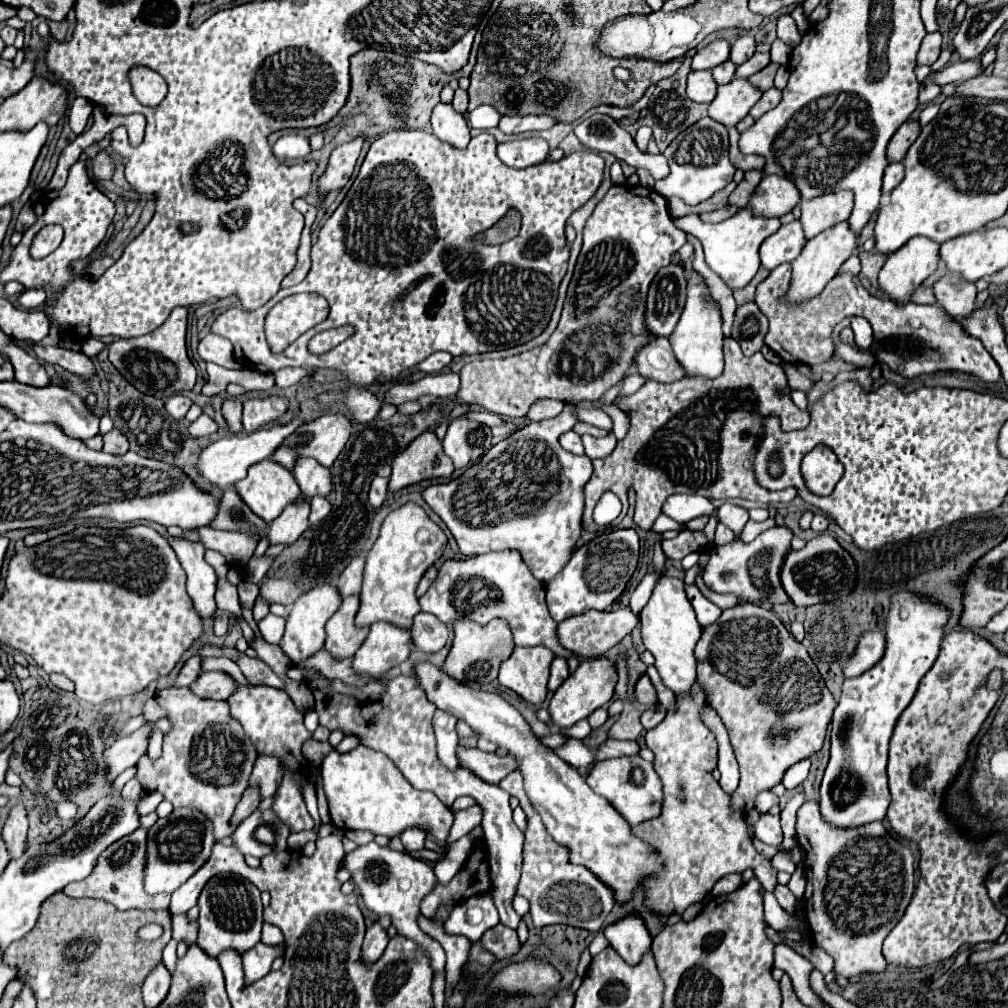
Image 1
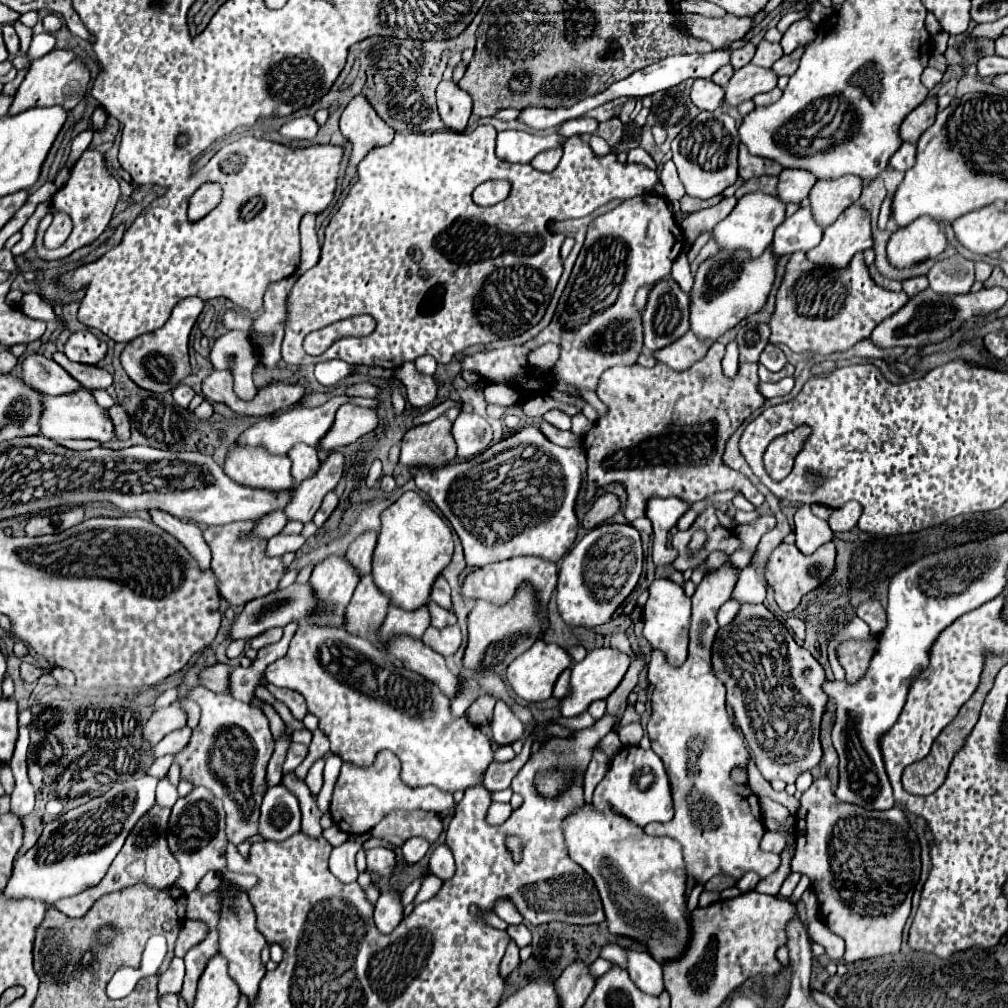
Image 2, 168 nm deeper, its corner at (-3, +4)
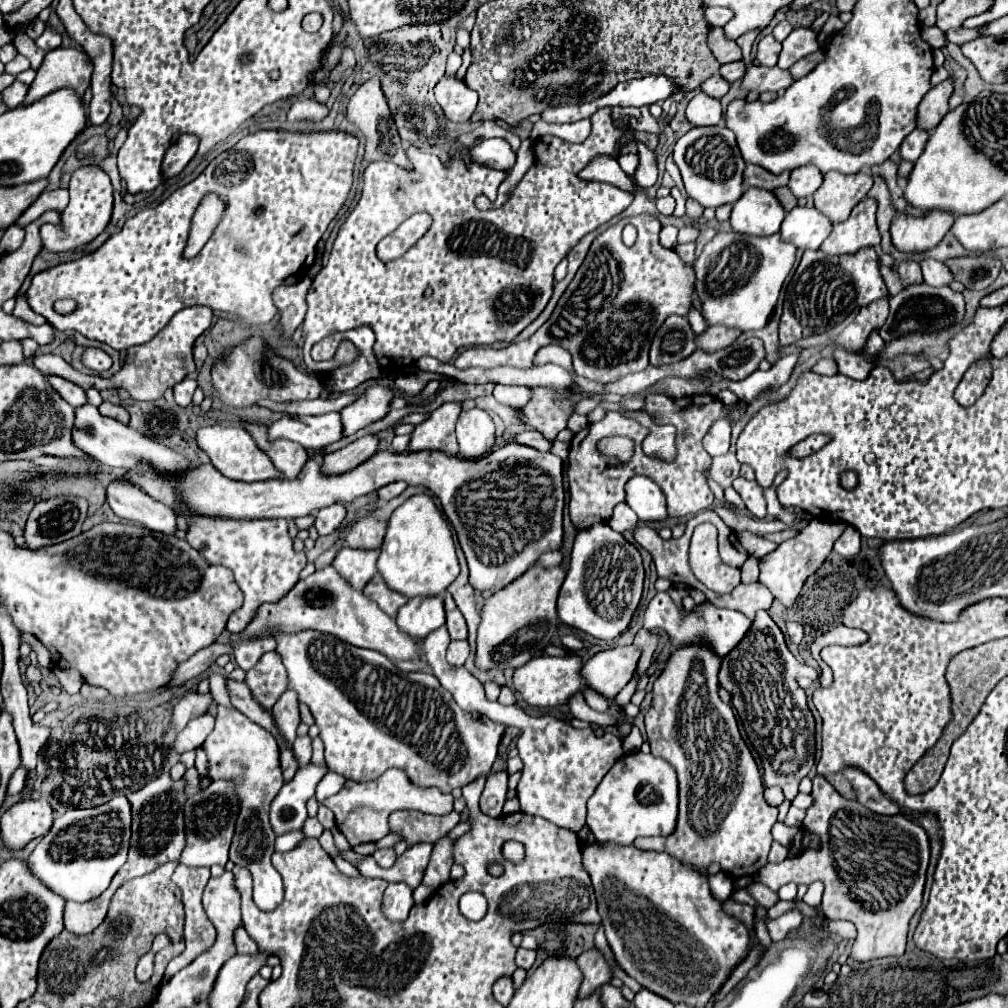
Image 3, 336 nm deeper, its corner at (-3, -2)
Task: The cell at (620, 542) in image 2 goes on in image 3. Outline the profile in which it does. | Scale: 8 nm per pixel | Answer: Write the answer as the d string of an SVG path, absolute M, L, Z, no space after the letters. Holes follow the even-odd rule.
M606 522L580 530L574 540L566 580L558 596L558 618L598 640L614 640L620 636L640 602L644 568L640 552L620 532L614 532Z

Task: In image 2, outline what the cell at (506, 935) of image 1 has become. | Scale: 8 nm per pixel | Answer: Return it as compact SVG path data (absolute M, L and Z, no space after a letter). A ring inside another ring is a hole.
M512 940L512 942L508 944L508 950L506 950L506 954L504 954L504 958L502 958L502 962L500 962L500 976L502 976L502 978L508 978L508 976L510 976L510 972L518 968L518 964L520 964L518 952L520 952L520 948L518 948L518 946L514 946L514 940Z

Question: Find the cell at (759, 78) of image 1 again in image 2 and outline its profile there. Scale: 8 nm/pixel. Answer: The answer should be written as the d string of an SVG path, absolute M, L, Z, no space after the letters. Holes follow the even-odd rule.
M796 48L792 54L788 56L782 56L778 62L774 62L772 70L776 72L776 76L792 76L796 70L798 70L798 64L800 64L800 58L804 54L804 48Z

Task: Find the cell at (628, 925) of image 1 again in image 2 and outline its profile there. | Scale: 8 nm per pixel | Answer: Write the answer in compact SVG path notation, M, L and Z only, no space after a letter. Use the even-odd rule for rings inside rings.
M630 950L628 954L628 974L632 982L650 996L658 996L664 990L662 982L662 966L654 962L654 958L648 952L636 952Z

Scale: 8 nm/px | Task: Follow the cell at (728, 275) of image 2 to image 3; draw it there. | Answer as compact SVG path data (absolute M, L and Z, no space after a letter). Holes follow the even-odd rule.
M734 232L716 234L694 262L696 292L702 302L702 316L708 326L728 326L746 330L760 330L776 306L780 288L792 270L796 248L780 240L780 234L766 238L738 236Z

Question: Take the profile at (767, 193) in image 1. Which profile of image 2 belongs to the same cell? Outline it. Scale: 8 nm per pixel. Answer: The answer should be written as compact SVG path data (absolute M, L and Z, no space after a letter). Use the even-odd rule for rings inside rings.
M786 168L780 174L778 182L778 196L784 204L788 202L802 202L812 186L816 184L818 178L814 178L812 172L808 170L798 170L798 168Z

